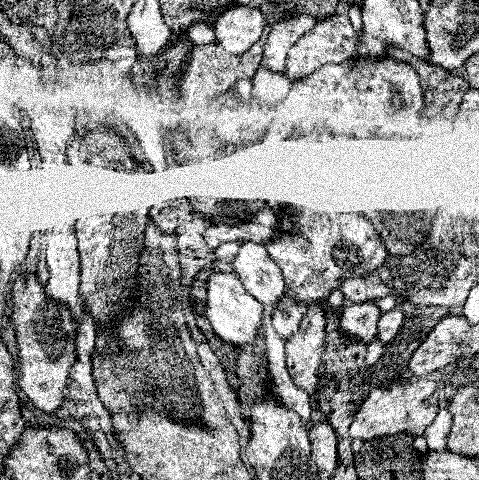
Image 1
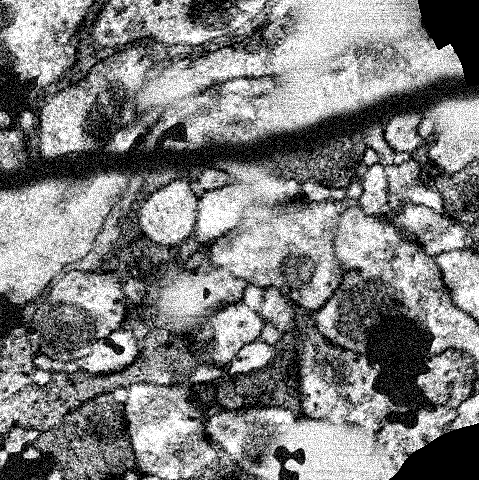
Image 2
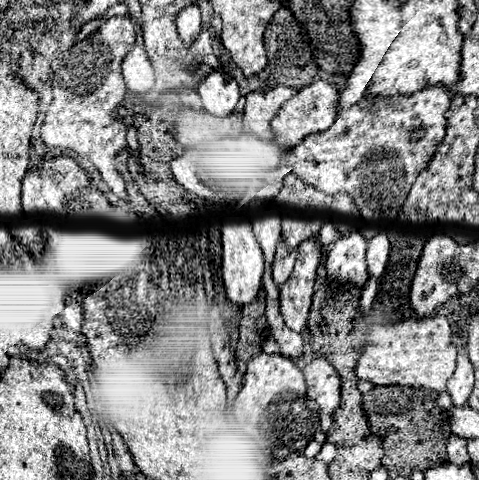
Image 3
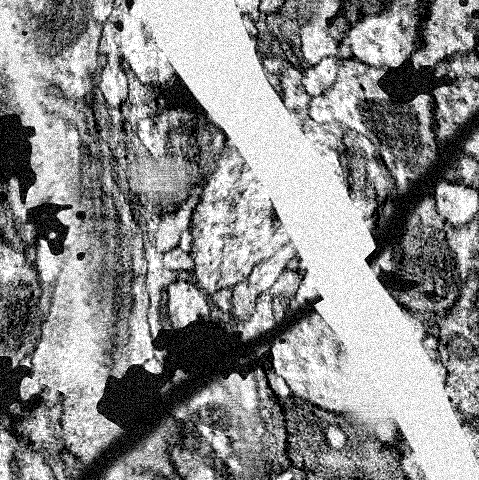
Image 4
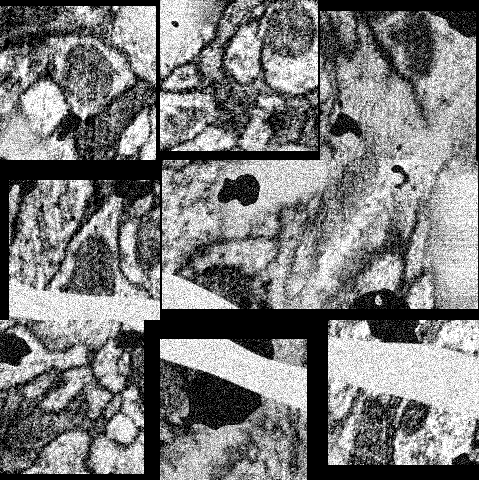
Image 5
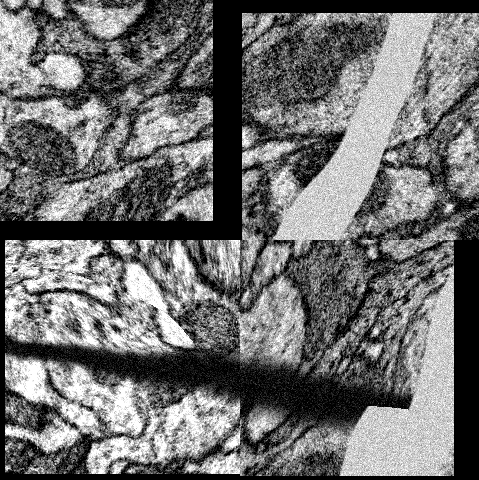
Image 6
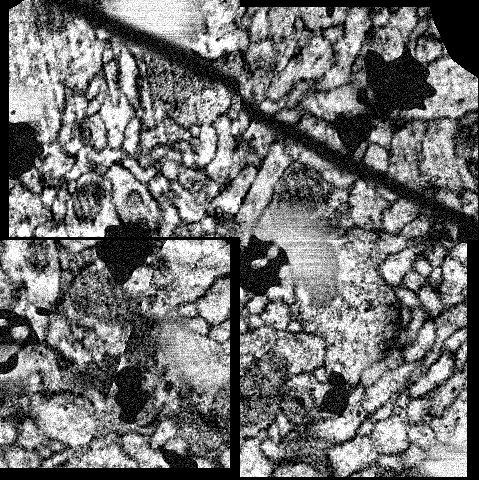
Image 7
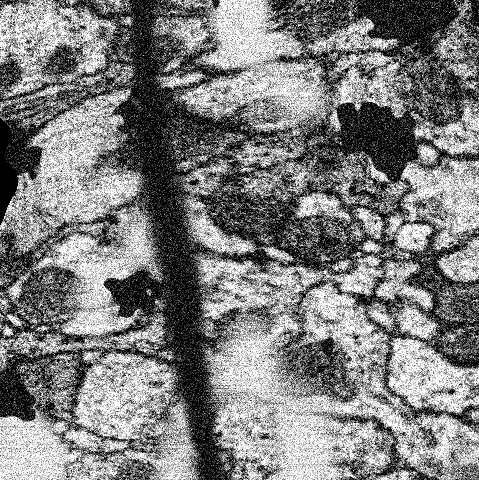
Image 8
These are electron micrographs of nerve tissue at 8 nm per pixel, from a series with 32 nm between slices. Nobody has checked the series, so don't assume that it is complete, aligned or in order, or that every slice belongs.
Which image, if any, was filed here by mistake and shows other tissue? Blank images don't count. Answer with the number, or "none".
7

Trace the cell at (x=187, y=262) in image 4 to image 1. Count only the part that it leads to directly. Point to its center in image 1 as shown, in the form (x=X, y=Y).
(x=227, y=253)

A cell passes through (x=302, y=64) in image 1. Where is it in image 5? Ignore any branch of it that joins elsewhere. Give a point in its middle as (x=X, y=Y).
(x=36, y=387)

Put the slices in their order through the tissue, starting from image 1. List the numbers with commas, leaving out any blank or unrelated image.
1, 3, 2, 8, 5, 6, 4

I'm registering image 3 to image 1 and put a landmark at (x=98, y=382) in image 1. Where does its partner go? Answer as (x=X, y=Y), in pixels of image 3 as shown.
(x=90, y=331)

